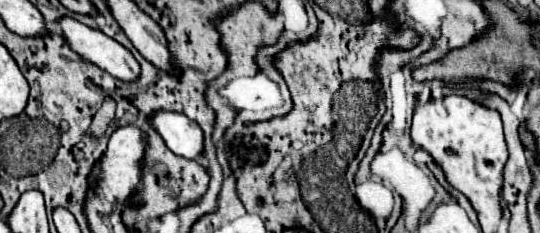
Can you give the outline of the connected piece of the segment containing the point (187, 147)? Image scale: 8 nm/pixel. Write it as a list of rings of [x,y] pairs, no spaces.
[[[156,110],[148,118],[150,126],[162,136],[166,146],[184,158],[198,158],[202,152],[202,130],[196,122],[186,118],[184,114],[174,114],[168,110]]]

